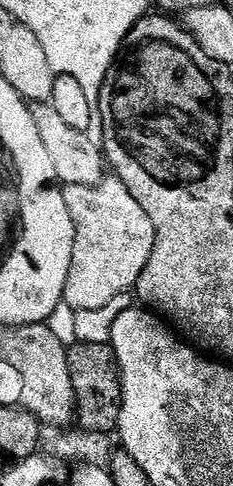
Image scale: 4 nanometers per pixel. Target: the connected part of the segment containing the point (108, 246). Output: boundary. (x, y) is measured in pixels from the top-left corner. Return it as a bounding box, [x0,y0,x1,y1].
[62,175,154,312]

